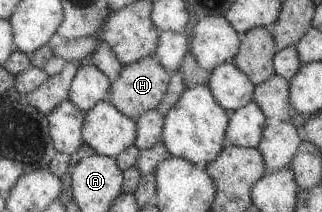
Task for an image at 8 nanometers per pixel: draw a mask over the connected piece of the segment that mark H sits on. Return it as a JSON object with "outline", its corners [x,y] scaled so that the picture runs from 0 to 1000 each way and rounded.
{"outline":[[[457,264],[410,302],[382,316],[370,358],[342,396],[332,434],[335,491],[357,509],[370,538],[413,566],[425,561],[444,528],[475,519],[506,462],[519,387],[531,340],[512,330],[481,283],[481,264]]]}

